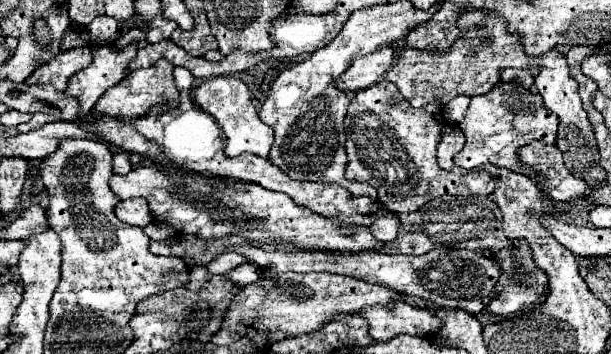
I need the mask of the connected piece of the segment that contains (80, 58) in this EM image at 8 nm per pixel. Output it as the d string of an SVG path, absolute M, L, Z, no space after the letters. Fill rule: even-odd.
M77 48L63 54L57 54L49 64L39 66L25 84L51 84L57 88L57 92L65 92L69 78L85 68L91 62L91 50L89 48Z

